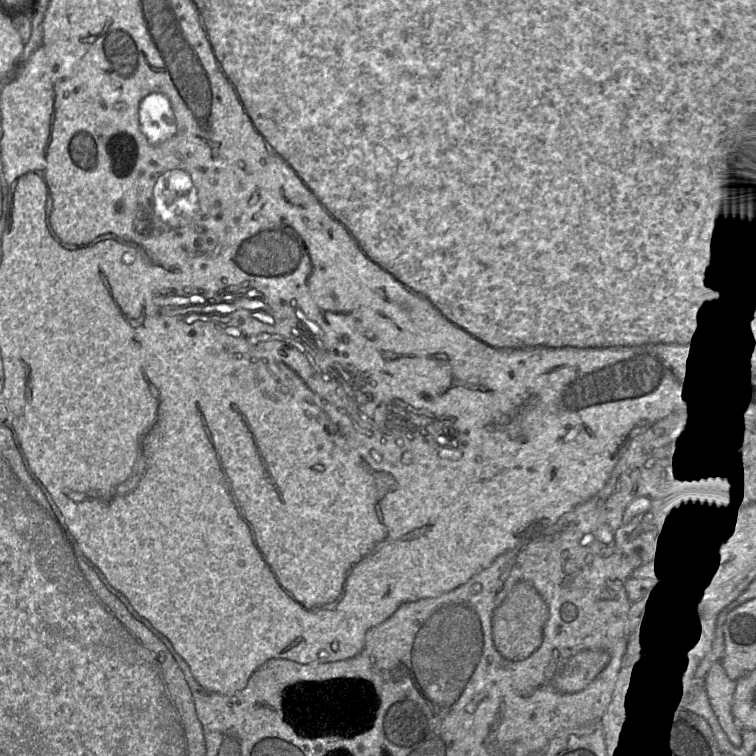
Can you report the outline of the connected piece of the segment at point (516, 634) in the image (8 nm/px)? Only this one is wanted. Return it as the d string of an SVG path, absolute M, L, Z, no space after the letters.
M517 582L494 611L492 638L495 648L512 661L527 658L541 645L543 627L548 617L548 606L538 591L528 582Z

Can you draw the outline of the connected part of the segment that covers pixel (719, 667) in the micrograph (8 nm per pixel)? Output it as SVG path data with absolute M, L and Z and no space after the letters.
M717 662L709 676L707 691L712 708L730 742L740 748L743 744L742 729L744 728L737 722L732 710L736 684L736 681L728 677L722 663Z

